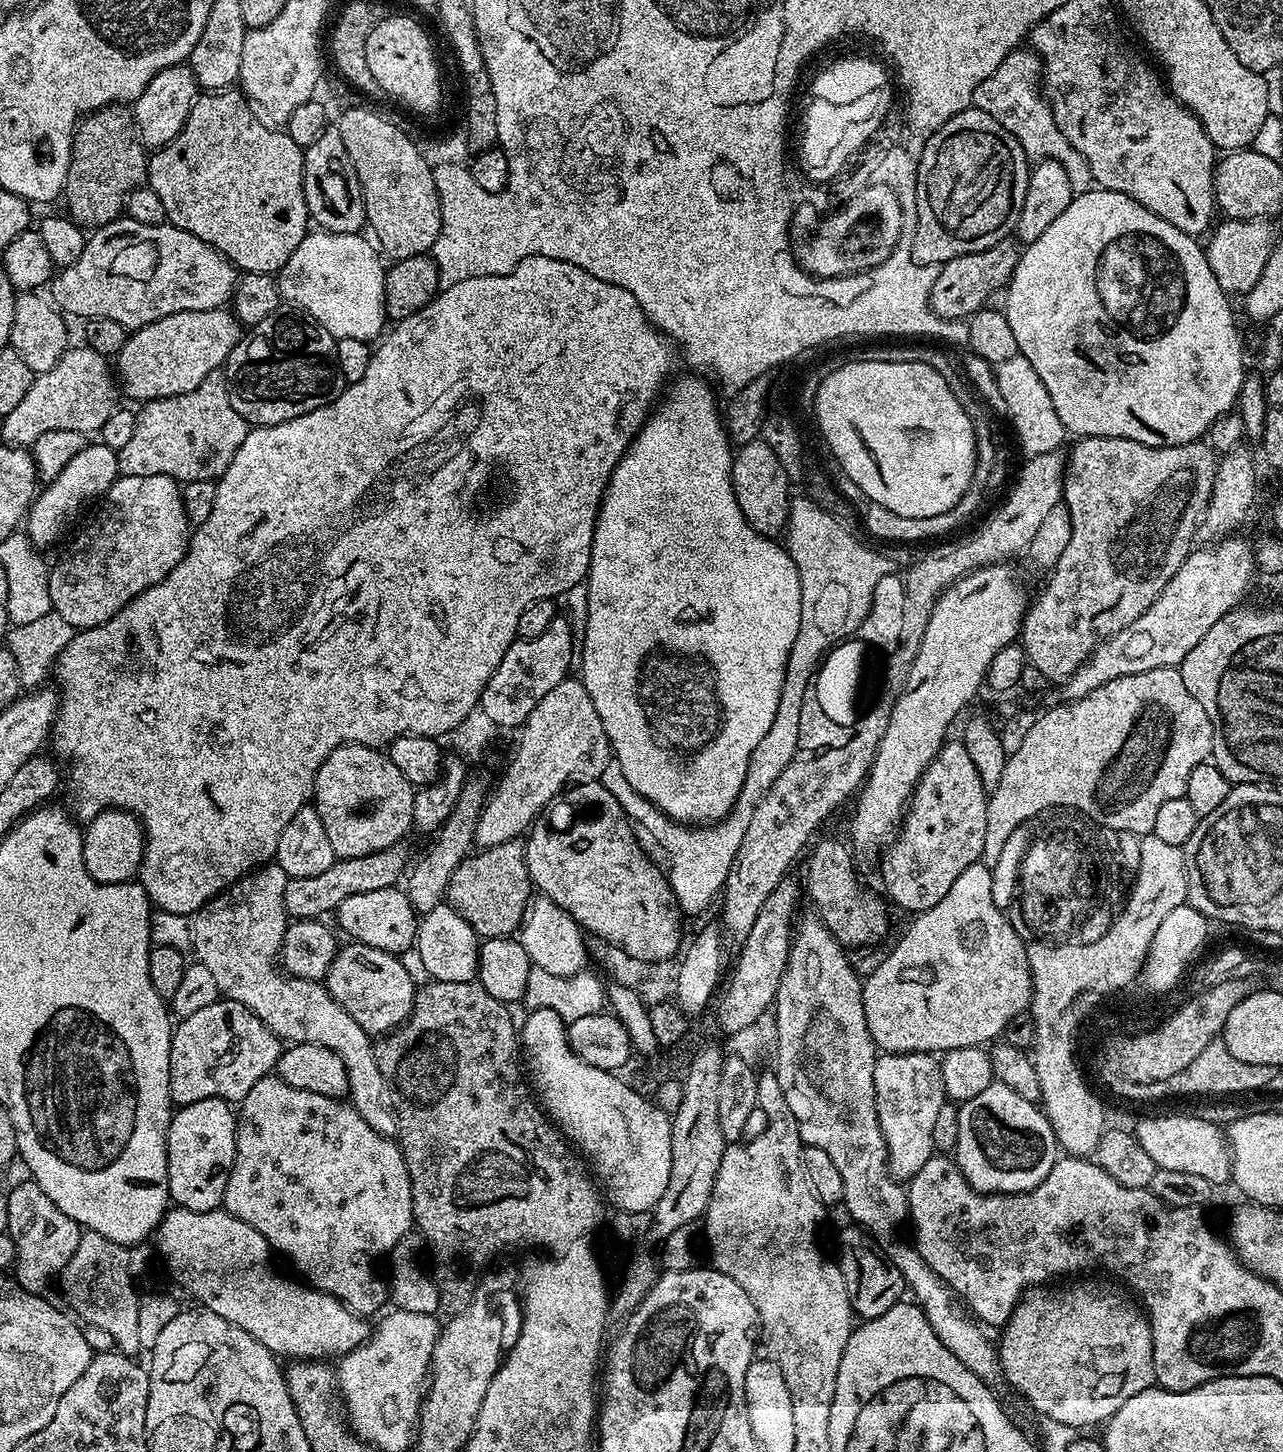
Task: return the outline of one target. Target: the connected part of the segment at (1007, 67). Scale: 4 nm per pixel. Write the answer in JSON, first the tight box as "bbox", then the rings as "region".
{"bbox":[972,50,1093,194],"region":[[[1013,50],[1008,57],[986,78],[972,95],[974,107],[990,114],[1002,125],[1022,146],[1025,156],[1029,161],[1039,162],[1041,160],[1053,160],[1066,170],[1066,178],[1070,178],[1070,186],[1073,193],[1079,194],[1089,191],[1093,183],[1088,159],[1078,150],[1074,150],[1062,133],[1058,130],[1052,112],[1048,109],[1048,101],[1038,89],[1032,85],[1031,76],[1038,72],[1038,64],[1031,51]]]}

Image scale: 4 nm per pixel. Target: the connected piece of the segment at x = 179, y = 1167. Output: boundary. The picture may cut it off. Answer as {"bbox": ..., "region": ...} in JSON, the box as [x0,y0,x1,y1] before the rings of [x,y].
{"bbox":[168,1098,238,1212],"region":[[[206,1098],[202,1102],[185,1104],[175,1109],[168,1127],[168,1195],[173,1205],[199,1212],[214,1212],[223,1205],[226,1182],[236,1157],[237,1123],[238,1116],[233,1105],[218,1098]]]}

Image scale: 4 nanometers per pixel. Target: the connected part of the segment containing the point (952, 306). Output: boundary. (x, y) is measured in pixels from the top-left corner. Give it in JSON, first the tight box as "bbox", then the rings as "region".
{"bbox":[928,238,1022,322],"region":[[[1005,238],[999,240],[981,252],[962,254],[950,262],[946,262],[936,274],[936,281],[928,299],[933,312],[944,320],[964,322],[989,303],[988,300],[996,291],[1003,289],[1011,280],[1016,263],[1020,261],[1022,251],[1019,243]]]}

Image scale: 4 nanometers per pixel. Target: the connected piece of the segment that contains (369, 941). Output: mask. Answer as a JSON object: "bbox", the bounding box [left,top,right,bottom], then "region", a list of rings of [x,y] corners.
{"bbox":[335,886,418,954],"region":[[[393,886],[386,890],[370,890],[370,894],[354,894],[336,908],[335,919],[340,919],[339,931],[345,932],[357,944],[374,946],[383,952],[401,954],[416,943],[418,913],[412,907],[407,891]]]}

